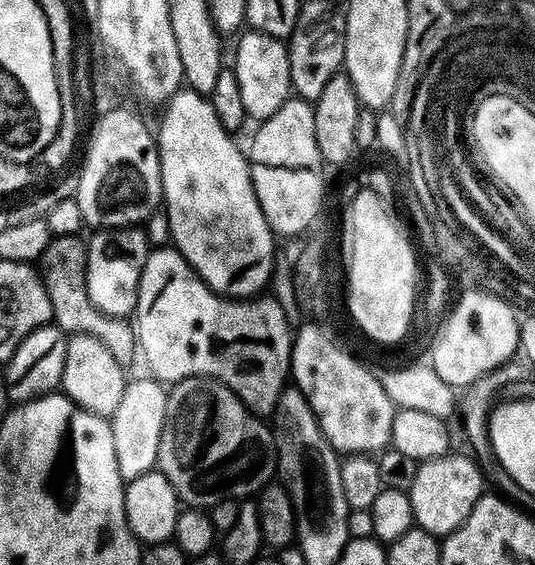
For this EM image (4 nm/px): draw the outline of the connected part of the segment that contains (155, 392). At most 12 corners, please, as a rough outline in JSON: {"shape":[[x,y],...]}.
{"shape":[[125,381],[111,416],[125,483],[157,469],[168,390]]}

